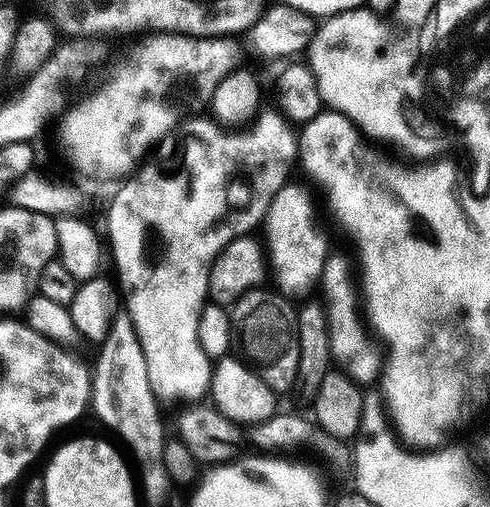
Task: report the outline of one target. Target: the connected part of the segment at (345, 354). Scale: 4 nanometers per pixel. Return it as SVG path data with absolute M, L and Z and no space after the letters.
M336 254L329 255L327 262L324 264L324 274L322 277L322 289L324 288L325 294L328 295L328 300L326 299L326 307L328 310L328 325L330 326L330 344L332 346L332 358L333 358L333 361L335 361L335 363L337 365L340 365L341 367L345 368L345 371L348 373L349 376L352 377L353 380L367 384L366 382L368 382L370 380L379 381L381 379L381 376L382 376L382 352L381 352L381 356L380 356L379 350L376 349L374 345L372 345L371 340L368 338L368 336L360 322L360 318L356 312L356 296L357 296L357 300L358 300L358 294L357 294L357 291L355 294L355 292L352 290L352 282L350 280L351 276L352 276L352 274L348 270L348 260L346 257L336 256Z

